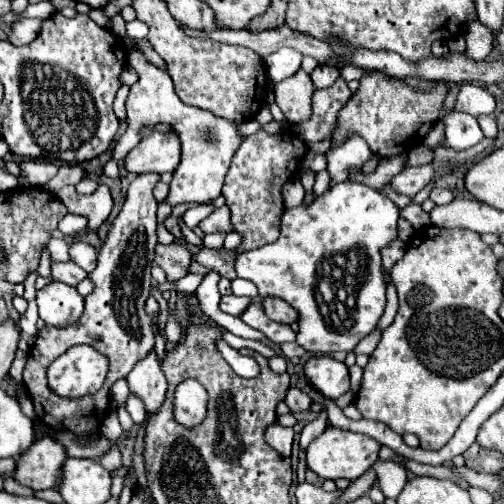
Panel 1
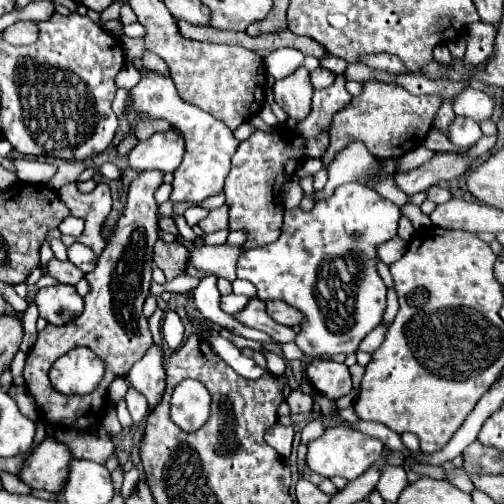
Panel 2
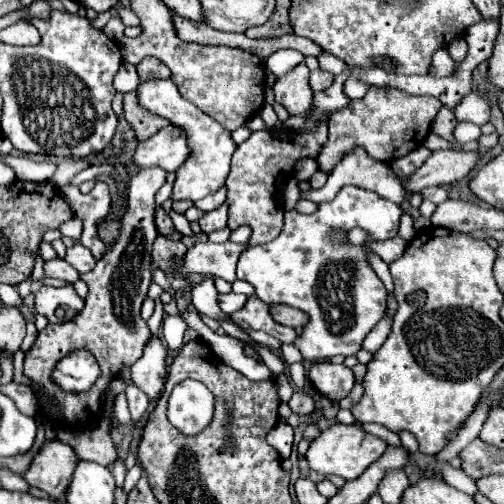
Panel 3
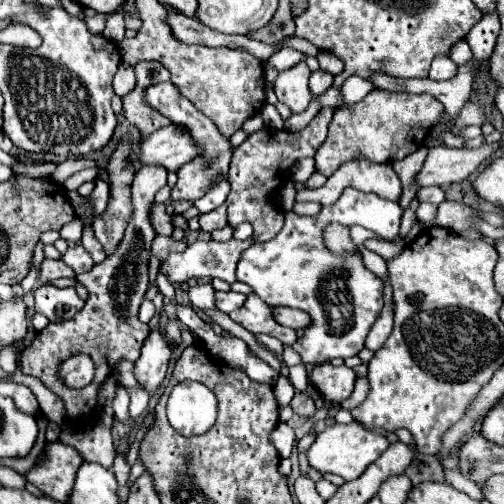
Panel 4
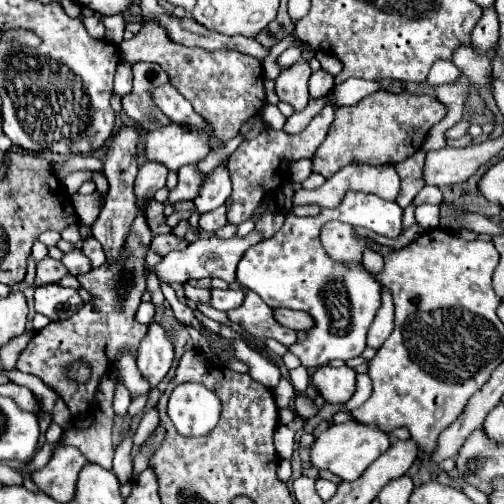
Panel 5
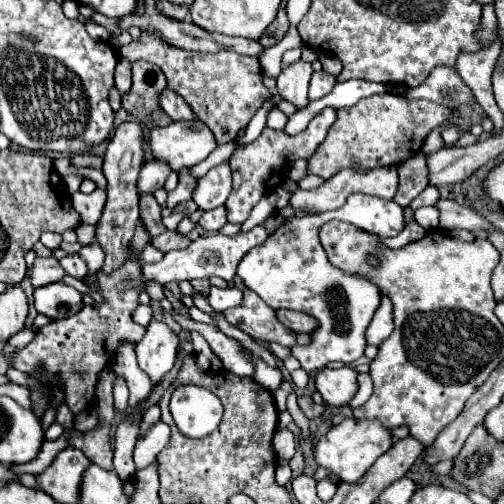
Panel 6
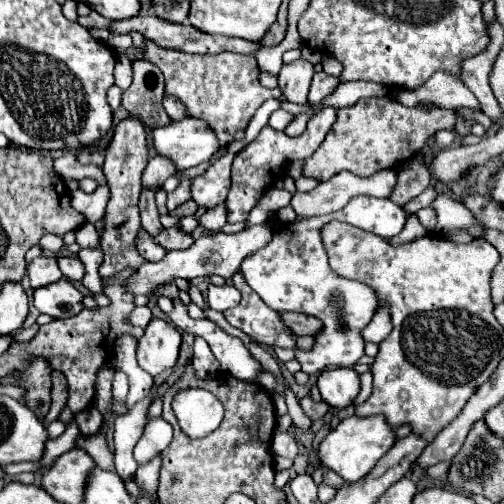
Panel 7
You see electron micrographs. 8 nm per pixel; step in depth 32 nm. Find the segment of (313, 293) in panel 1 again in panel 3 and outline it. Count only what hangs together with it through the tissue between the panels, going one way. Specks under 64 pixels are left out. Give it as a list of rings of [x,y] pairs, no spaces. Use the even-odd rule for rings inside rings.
[[[348,186],[340,190],[340,196],[332,200],[332,204],[320,204],[318,212],[306,216],[296,210],[288,210],[284,214],[284,228],[276,240],[260,246],[250,246],[240,254],[238,260],[238,280],[250,282],[256,290],[256,296],[266,304],[286,304],[298,308],[310,316],[310,322],[304,326],[302,336],[296,338],[294,346],[300,350],[306,362],[326,362],[334,356],[352,356],[362,348],[362,340],[376,326],[376,322],[386,312],[386,290],[382,280],[366,262],[366,246],[334,246],[330,242],[330,230],[350,230],[360,226],[368,230],[370,240],[388,240],[398,234],[402,210],[398,204],[382,200],[376,192],[364,192],[362,188]]]

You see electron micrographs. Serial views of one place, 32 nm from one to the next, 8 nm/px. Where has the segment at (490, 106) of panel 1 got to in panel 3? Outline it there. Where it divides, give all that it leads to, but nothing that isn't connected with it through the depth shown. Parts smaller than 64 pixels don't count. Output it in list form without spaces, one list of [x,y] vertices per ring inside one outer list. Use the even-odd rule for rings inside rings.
[[[470,92],[468,96],[464,96],[464,100],[460,102],[460,106],[456,108],[456,120],[466,120],[466,122],[474,122],[478,126],[486,124],[490,118],[490,106],[488,102],[478,94],[478,92]]]

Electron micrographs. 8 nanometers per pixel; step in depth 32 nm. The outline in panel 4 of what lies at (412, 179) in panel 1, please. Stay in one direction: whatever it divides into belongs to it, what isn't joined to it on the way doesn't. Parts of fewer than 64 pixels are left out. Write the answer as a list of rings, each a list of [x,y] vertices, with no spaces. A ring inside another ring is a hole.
[[[500,142],[482,144],[478,148],[430,148],[424,168],[418,174],[420,186],[446,186],[466,180],[486,158],[490,158]]]

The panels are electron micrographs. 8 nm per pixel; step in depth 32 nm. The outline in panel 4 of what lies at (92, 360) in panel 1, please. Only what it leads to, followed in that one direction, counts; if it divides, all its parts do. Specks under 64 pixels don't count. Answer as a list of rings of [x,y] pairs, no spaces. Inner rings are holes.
[[[80,354],[80,356],[74,356],[74,358],[66,360],[60,368],[60,376],[70,388],[88,386],[94,378],[94,366],[92,366],[90,356]]]

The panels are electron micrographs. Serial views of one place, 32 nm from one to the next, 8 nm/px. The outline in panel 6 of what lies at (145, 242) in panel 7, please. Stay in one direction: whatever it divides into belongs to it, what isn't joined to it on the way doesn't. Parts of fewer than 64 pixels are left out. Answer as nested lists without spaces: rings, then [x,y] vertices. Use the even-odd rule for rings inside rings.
[[[146,242],[146,246],[142,248],[142,260],[144,260],[144,262],[150,262],[150,264],[152,264],[152,262],[158,262],[162,256],[164,256],[164,254],[158,252],[158,248],[152,246],[152,242]]]

